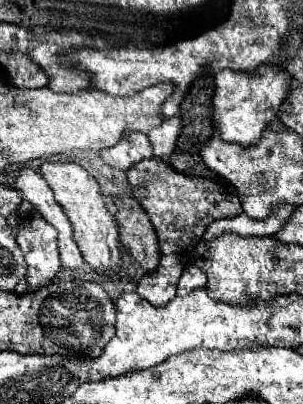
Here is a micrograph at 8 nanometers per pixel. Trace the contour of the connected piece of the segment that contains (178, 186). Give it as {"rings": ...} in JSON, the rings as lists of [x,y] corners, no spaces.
{"rings":[[[157,156],[131,166],[127,176],[133,186],[135,198],[147,212],[157,232],[161,250],[161,260],[157,268],[141,278],[137,294],[149,300],[153,306],[163,306],[177,294],[177,282],[181,278],[181,272],[187,266],[189,256],[199,244],[199,238],[203,236],[205,228],[217,218],[239,216],[243,212],[241,202],[237,198],[237,190],[227,180],[185,176],[173,170],[167,162],[159,160]]]}

